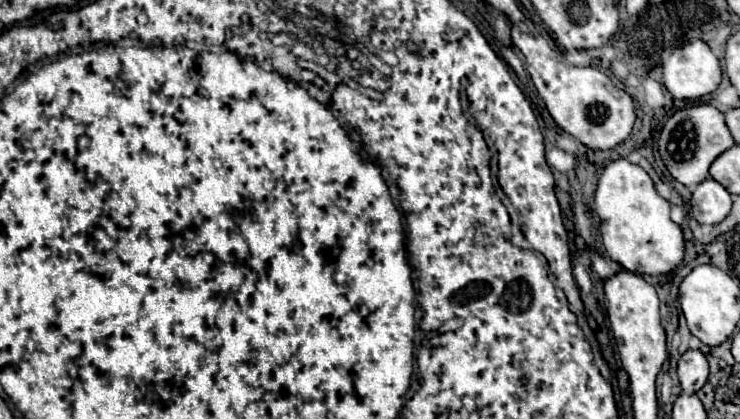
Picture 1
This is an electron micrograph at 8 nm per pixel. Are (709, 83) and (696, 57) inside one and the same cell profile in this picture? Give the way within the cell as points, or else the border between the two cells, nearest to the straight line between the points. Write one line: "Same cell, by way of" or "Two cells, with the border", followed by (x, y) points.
Same cell, by way of (706, 70)

